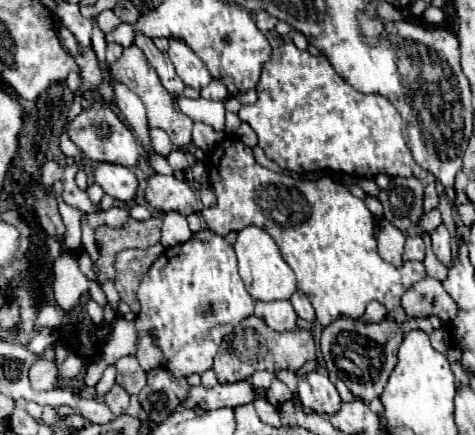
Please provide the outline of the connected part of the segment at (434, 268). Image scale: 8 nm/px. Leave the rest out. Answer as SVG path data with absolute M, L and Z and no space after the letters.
M424 235L422 237L425 248L425 269L427 269L427 275L429 277L433 277L433 279L439 279L439 281L445 281L445 277L447 277L447 267L433 255L433 251L431 251L431 238L430 235Z

